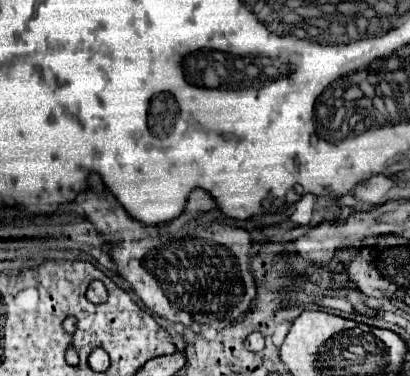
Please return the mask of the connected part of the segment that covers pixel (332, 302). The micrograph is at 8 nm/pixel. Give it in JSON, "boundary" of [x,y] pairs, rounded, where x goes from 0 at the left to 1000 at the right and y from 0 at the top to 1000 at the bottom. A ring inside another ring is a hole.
{"boundary":[[[788,793],[778,809],[783,809],[783,814],[793,814],[793,819],[812,819],[812,824],[851,830],[851,835],[871,830],[871,824],[861,819],[861,809],[856,809],[846,793]]]}

